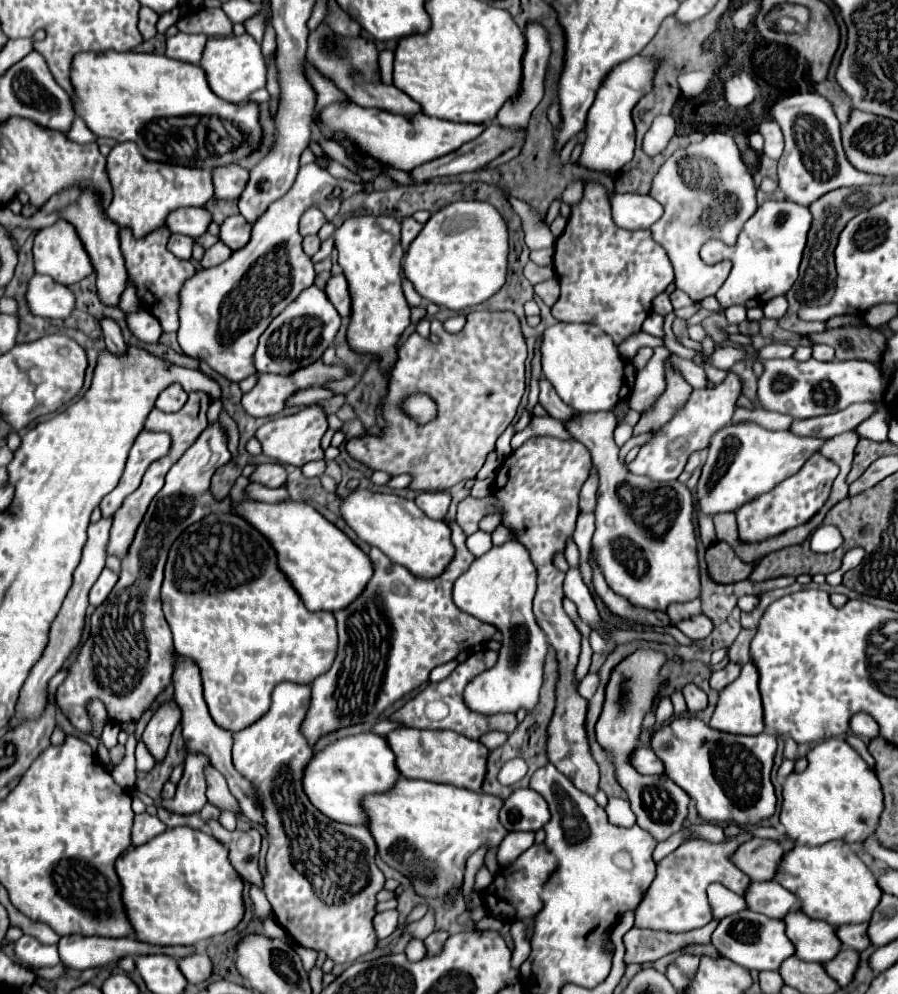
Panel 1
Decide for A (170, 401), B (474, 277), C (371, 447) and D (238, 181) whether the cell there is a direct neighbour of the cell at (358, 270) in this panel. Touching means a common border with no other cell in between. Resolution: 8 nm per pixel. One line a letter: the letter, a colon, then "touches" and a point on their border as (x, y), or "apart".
A: apart
B: touches (401, 265)
C: touches (397, 357)
D: apart

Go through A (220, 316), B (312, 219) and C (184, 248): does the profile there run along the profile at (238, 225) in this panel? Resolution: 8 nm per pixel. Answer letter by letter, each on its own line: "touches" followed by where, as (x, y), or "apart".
A: touches (248, 242)
B: apart
C: apart

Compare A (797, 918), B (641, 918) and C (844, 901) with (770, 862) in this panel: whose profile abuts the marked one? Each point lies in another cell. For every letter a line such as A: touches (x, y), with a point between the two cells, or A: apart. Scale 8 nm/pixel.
A: apart
B: touches (738, 866)
C: touches (780, 864)

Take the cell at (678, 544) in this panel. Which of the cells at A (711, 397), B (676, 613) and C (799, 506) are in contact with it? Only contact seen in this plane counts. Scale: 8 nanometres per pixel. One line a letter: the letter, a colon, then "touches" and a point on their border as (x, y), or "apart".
A: touches (648, 477)
B: touches (680, 601)
C: apart

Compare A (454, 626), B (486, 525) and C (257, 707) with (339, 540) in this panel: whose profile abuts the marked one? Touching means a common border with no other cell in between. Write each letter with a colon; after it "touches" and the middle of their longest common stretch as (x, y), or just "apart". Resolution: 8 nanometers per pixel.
A: touches (366, 585)
B: apart
C: touches (278, 564)

